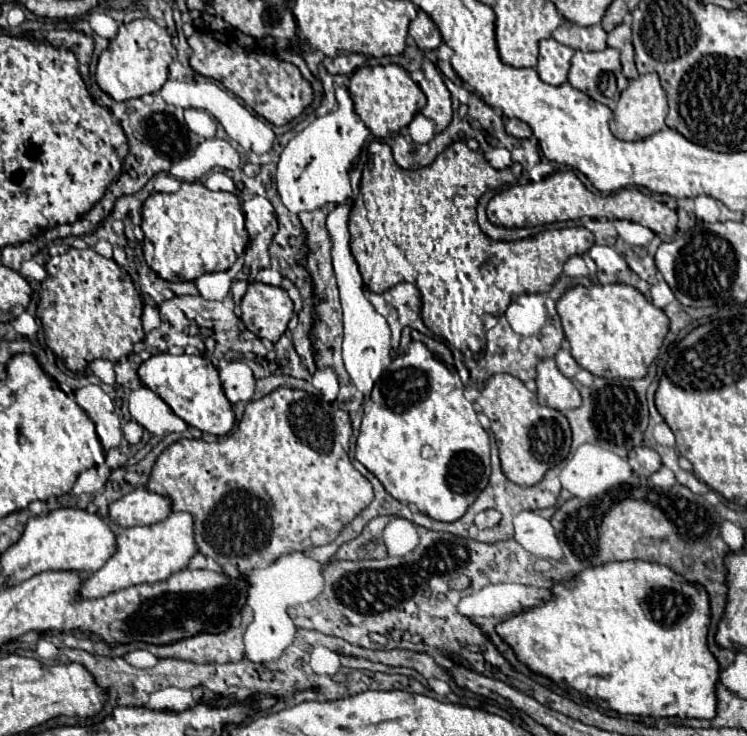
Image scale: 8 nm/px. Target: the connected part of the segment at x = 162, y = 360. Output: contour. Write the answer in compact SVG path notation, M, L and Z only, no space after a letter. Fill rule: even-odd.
M160 353L150 359L146 359L140 369L138 369L140 381L150 387L156 395L160 395L170 409L184 419L190 427L200 429L202 433L212 433L212 435L226 435L232 425L234 425L234 413L232 405L226 399L218 369L202 355L170 355L170 353Z

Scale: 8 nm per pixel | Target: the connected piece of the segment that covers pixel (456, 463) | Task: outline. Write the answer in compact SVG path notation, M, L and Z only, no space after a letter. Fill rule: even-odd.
M412 341L408 353L396 357L374 383L372 395L364 403L354 457L376 475L394 499L416 505L428 517L444 523L458 521L490 479L490 437L480 425L474 405L464 399L464 385L458 373L444 367L420 341Z

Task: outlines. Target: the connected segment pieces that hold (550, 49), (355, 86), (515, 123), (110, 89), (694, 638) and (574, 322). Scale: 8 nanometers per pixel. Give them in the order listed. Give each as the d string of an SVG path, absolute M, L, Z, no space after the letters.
M556 39L540 41L540 57L538 57L538 75L544 83L562 85L568 81L568 67L572 61L574 49L558 43Z
M364 65L354 71L348 91L354 101L356 113L360 115L364 125L372 131L372 135L380 139L386 139L406 129L408 123L414 119L414 115L420 113L426 103L426 97L420 91L420 87L410 79L408 71L400 65L376 65L376 67Z
M508 119L506 121L506 131L512 137L520 137L520 139L530 139L532 137L532 129L524 121L520 121L520 119Z
M134 19L120 25L116 39L102 51L96 69L96 81L114 101L128 101L144 93L158 93L168 79L168 65L174 61L172 37L154 19Z
M638 559L586 569L570 587L554 585L550 601L500 623L496 631L532 671L550 677L556 686L584 700L605 701L619 715L714 719L716 683L722 669L708 647L712 621L708 591L672 577L680 575L670 567Z
M576 285L556 303L572 357L582 369L606 379L640 379L648 373L662 341L668 333L670 319L662 309L652 305L644 293L632 285Z

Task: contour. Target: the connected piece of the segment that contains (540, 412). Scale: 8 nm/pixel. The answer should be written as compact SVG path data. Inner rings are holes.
M492 375L484 383L476 403L490 419L490 427L500 451L502 471L512 483L532 487L540 483L548 469L560 465L568 457L572 445L568 419L552 407L542 407L536 393L528 391L526 385L514 375Z

